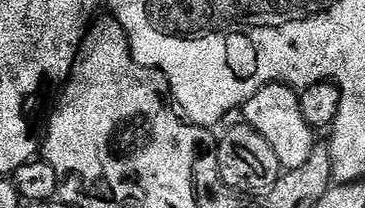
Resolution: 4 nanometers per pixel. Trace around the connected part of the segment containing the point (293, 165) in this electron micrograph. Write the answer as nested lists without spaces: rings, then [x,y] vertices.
[[[267,84],[254,98],[250,98],[242,109],[243,123],[250,125],[270,146],[274,146],[274,154],[278,154],[281,169],[293,172],[306,166],[306,158],[318,147],[317,133],[312,125],[306,122],[300,105],[300,92],[290,84]]]

